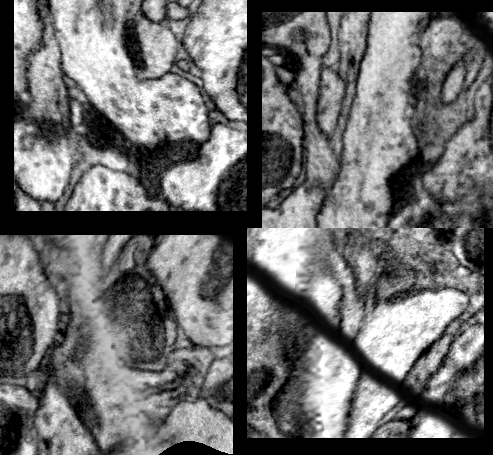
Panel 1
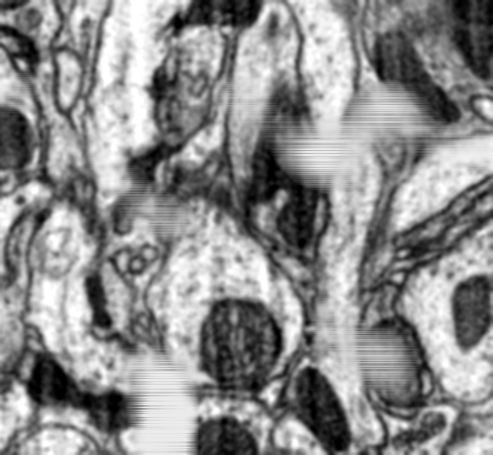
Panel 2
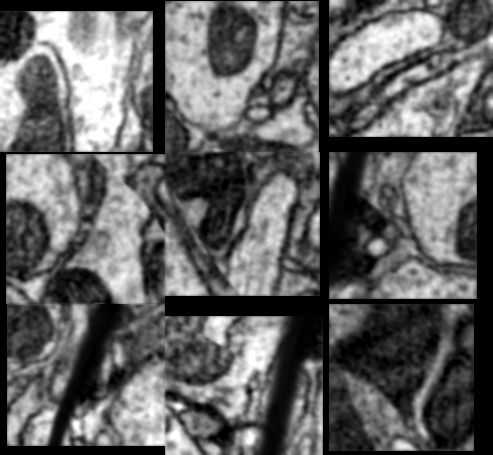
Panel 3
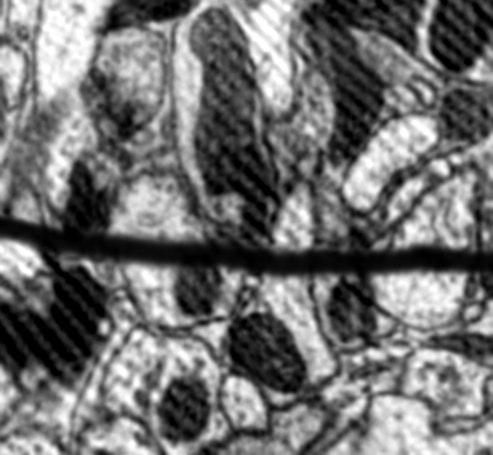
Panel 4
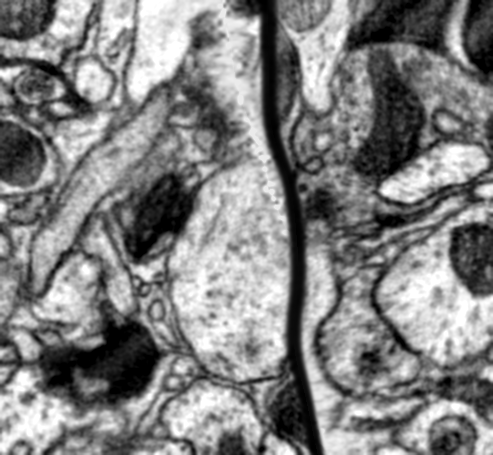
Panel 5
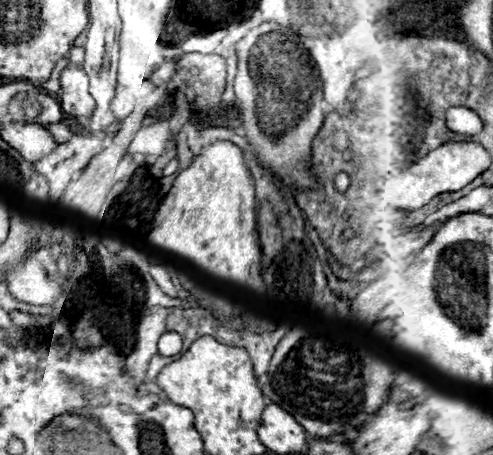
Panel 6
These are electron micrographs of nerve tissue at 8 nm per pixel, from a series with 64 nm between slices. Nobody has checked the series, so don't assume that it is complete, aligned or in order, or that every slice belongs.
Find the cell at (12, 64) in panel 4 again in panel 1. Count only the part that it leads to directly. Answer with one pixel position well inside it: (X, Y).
(330, 103)

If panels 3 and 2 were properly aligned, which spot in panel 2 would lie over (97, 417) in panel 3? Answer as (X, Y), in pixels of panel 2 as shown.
(138, 230)

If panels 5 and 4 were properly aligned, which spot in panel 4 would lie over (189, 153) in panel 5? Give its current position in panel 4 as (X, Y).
(99, 142)

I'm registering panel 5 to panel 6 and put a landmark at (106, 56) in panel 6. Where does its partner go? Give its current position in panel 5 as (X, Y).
(122, 29)

